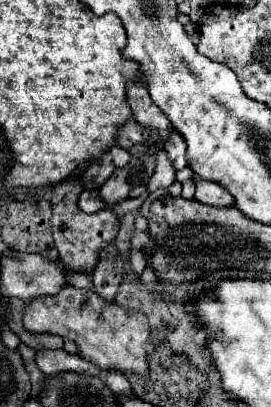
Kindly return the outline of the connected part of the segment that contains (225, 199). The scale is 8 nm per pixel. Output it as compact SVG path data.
M192 174L192 180L196 184L194 198L198 202L208 204L208 206L234 206L234 198L230 196L230 192L222 184L206 180L198 174Z

